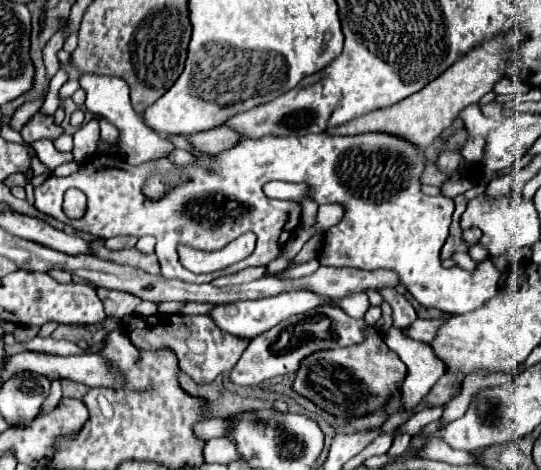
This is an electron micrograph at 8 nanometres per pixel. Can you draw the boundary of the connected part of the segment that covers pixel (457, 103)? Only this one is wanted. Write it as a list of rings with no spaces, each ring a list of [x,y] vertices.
[[[510,31],[508,35],[490,39],[484,45],[470,51],[468,55],[464,55],[460,61],[456,61],[446,73],[442,73],[438,79],[430,81],[422,91],[418,91],[390,107],[376,109],[368,115],[352,119],[344,125],[332,127],[327,130],[327,133],[353,136],[382,131],[388,135],[398,135],[400,139],[406,139],[408,143],[414,143],[414,147],[418,147],[418,151],[428,155],[428,149],[432,147],[432,143],[440,137],[440,133],[444,129],[448,129],[452,125],[452,121],[458,117],[460,109],[464,109],[470,103],[480,101],[488,91],[492,91],[492,85],[498,79],[502,79],[502,65],[504,65],[506,51],[512,49],[514,45],[518,45],[522,39],[524,39],[522,33],[518,33],[518,31]]]

